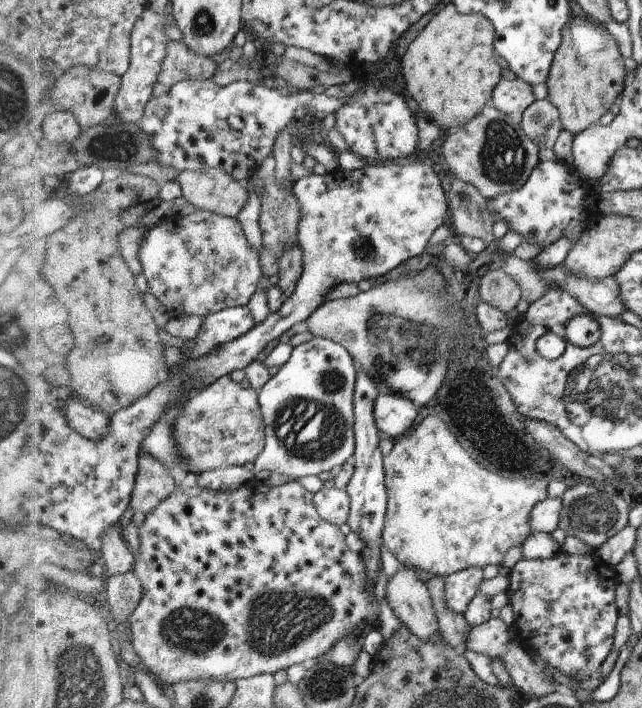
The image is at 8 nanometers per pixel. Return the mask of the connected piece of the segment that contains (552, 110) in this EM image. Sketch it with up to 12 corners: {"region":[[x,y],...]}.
{"region":[[549,99],[534,101],[521,126],[542,148],[551,148],[561,130]]}

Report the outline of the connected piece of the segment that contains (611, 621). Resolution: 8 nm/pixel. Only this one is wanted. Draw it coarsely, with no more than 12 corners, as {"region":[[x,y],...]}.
{"region":[[596,552],[519,560],[516,640],[568,678],[608,658],[618,574]]}

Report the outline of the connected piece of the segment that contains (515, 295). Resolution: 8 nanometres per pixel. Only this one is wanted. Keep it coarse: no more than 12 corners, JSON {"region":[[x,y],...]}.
{"region":[[501,268],[482,276],[480,302],[506,314],[521,298],[520,286]]}

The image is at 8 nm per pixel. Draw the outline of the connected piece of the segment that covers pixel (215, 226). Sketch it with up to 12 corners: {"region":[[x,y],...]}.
{"region":[[238,217],[147,229],[143,274],[173,316],[249,305],[262,255]]}

